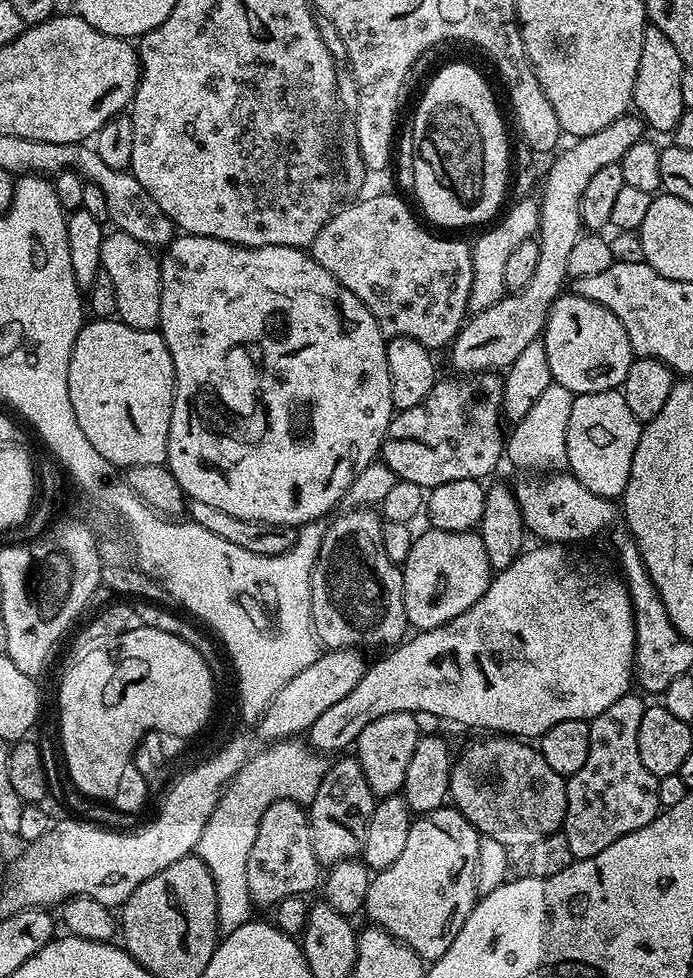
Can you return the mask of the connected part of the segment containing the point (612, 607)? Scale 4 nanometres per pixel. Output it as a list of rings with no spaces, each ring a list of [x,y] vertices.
[[[547,542],[535,546],[521,552],[510,566],[499,569],[486,594],[470,610],[440,628],[417,631],[413,640],[405,639],[385,651],[377,664],[369,663],[362,682],[308,729],[307,743],[321,754],[351,749],[370,722],[395,712],[429,712],[468,728],[485,728],[488,734],[539,738],[558,722],[590,722],[606,706],[629,695],[636,666],[636,627],[623,579],[606,565],[579,556],[571,547]]]

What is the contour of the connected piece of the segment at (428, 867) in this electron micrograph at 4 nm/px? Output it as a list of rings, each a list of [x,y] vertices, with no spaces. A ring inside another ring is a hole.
[[[455,806],[417,815],[410,826],[410,834],[406,834],[406,847],[402,854],[390,866],[386,866],[386,870],[375,873],[369,879],[363,915],[368,915],[375,927],[410,946],[421,960],[431,962],[442,958],[442,954],[450,950],[450,942],[458,938],[462,922],[466,922],[478,899],[476,863],[481,839],[475,826]]]

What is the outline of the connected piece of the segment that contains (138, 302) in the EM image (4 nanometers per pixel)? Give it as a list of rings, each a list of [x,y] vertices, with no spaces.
[[[119,230],[107,233],[102,242],[100,267],[110,274],[110,282],[114,282],[114,295],[118,298],[116,316],[126,326],[134,326],[134,330],[154,332],[160,326],[160,262],[157,253],[146,247],[138,238],[130,238],[130,234]]]

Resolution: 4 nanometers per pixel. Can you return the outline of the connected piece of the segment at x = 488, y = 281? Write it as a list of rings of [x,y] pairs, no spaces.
[[[527,198],[517,199],[513,204],[513,208],[508,213],[505,211],[491,227],[484,230],[489,230],[489,232],[482,233],[477,238],[476,244],[473,243],[471,245],[472,285],[470,286],[468,306],[473,313],[483,312],[484,309],[492,305],[498,294],[505,291],[505,286],[502,282],[502,269],[506,267],[506,258],[510,258],[510,254],[514,254],[514,249],[521,242],[533,239],[540,231],[539,203],[535,199]]]

